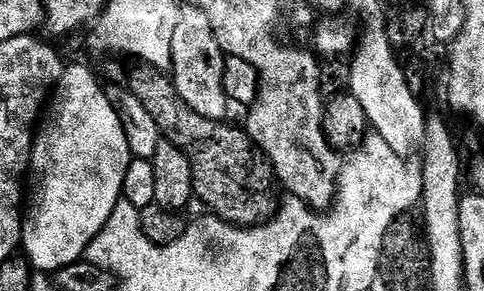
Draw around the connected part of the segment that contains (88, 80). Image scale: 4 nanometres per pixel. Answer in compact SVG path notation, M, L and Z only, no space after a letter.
M66 64L65 74L52 94L47 116L40 122L33 138L33 154L29 160L33 202L30 205L28 202L27 216L21 223L20 248L25 260L38 274L53 275L58 269L82 260L85 249L95 235L103 231L107 219L111 219L111 211L115 211L118 201L122 200L121 188L131 158L127 135L123 135L123 123L119 123L119 115L115 115L115 107L111 107L105 90L106 86L97 82L96 75L87 66Z

